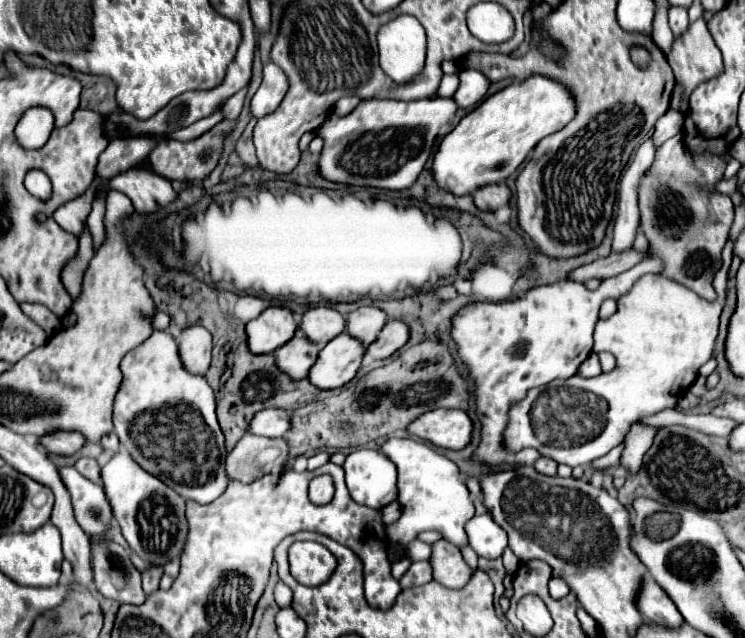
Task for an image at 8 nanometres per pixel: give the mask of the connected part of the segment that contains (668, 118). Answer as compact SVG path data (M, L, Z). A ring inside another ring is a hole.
M666 111L656 121L656 127L654 127L654 133L652 133L654 147L658 149L666 139L678 135L682 131L682 123L684 123L684 115L680 111Z

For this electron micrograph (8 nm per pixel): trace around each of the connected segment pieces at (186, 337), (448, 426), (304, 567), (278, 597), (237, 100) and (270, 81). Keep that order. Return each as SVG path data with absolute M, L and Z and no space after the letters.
M200 325L188 327L178 339L178 351L186 371L206 375L212 361L212 335Z
M434 409L410 423L408 431L444 449L464 449L472 441L472 419L462 409Z
M300 541L290 547L288 551L290 559L290 573L292 577L310 587L318 587L330 579L336 567L334 555L324 547L314 541Z
M279 581L274 590L274 597L279 607L285 608L291 605L293 593L287 585Z
M247 87L243 88L232 97L230 97L222 106L224 120L235 120L243 107L247 93Z
M268 59L264 63L264 81L250 103L254 117L260 119L260 117L274 113L278 109L278 105L282 103L286 91L288 91L288 79L286 79L284 71Z

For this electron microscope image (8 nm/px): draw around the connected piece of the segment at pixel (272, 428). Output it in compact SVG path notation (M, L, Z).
M264 409L254 415L248 433L264 437L282 437L290 429L290 413L282 409Z

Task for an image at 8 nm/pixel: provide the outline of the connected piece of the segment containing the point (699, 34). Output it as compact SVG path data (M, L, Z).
M698 19L694 23L690 23L686 35L680 35L674 45L672 45L672 51L668 53L668 63L674 71L674 77L680 85L684 85L684 97L682 97L682 107L680 111L686 113L688 111L688 95L692 93L692 89L702 83L702 81L708 81L712 77L716 77L720 71L722 71L722 55L708 31L708 25L704 19Z

